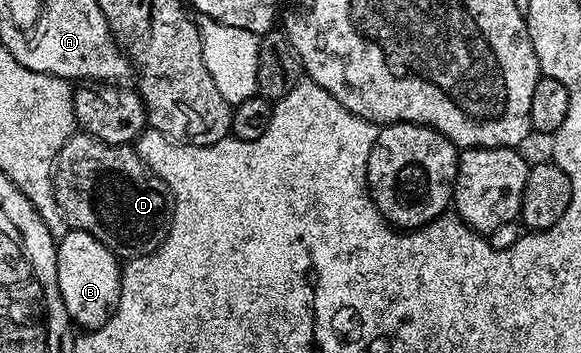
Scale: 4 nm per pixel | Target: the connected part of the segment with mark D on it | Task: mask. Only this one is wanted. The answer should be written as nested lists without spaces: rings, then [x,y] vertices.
[[[83,132],[73,134],[70,140],[66,140],[56,158],[52,187],[65,227],[94,236],[121,260],[152,254],[166,240],[172,223],[172,194],[165,182],[136,155],[131,145],[115,146]]]

